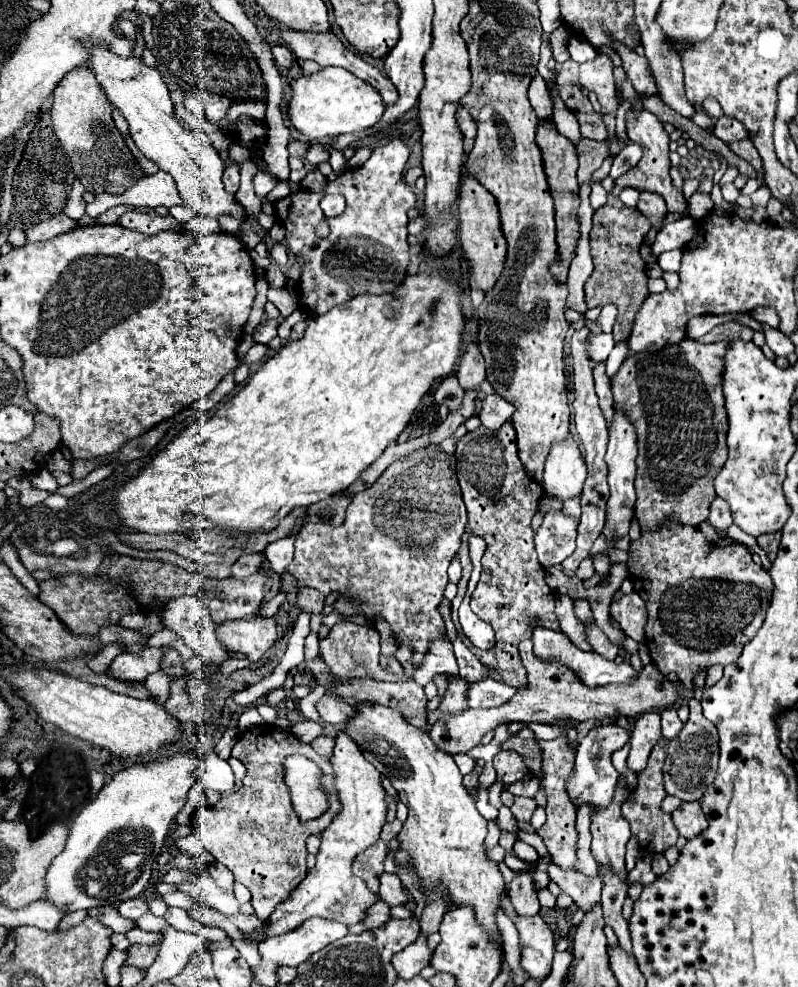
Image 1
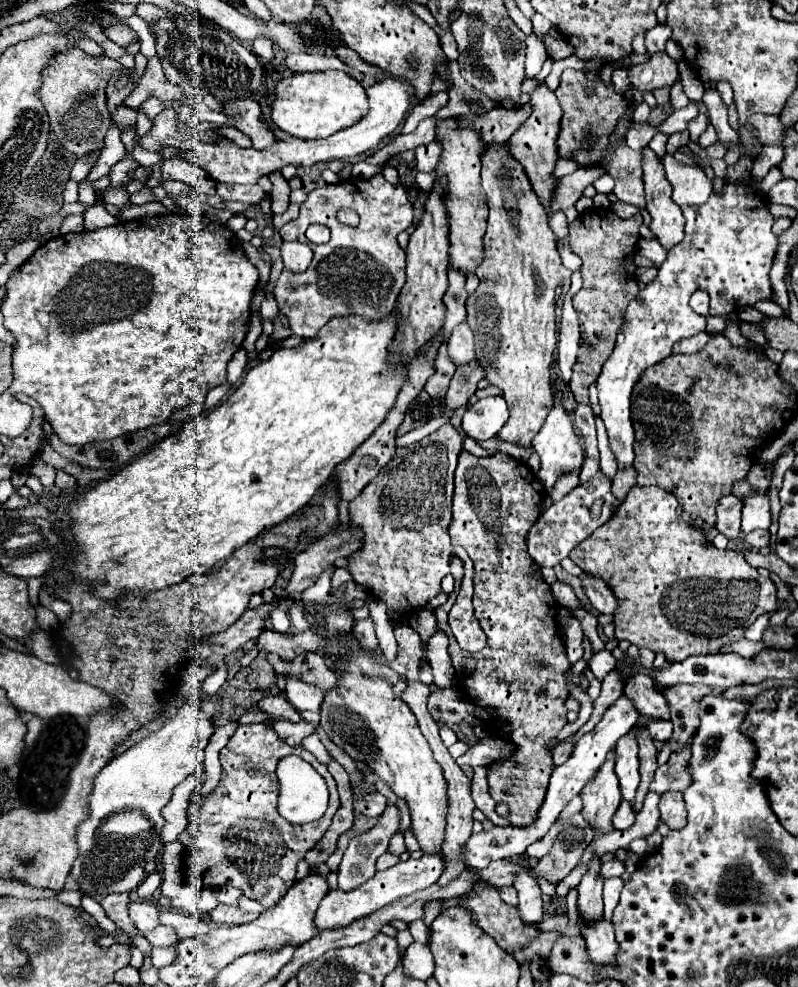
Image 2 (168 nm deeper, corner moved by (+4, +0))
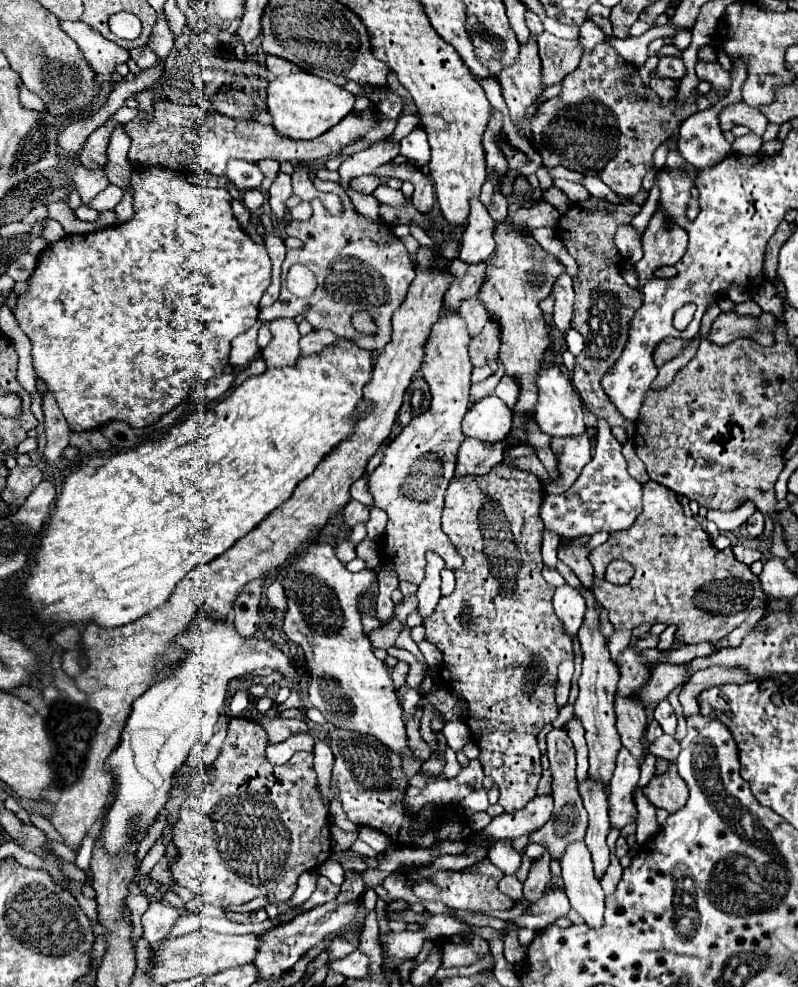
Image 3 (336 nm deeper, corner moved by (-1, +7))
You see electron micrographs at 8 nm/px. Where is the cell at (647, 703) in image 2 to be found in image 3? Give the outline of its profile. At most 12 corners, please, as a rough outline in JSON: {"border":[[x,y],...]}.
{"border":[[667,699],[655,707],[663,733],[675,733],[677,717]]}

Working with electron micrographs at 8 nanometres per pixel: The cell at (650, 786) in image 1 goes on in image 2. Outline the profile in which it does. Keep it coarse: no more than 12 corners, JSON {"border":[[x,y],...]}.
{"border":[[646,726],[632,730],[640,756],[640,786],[632,808],[642,808],[652,782],[656,746]]}

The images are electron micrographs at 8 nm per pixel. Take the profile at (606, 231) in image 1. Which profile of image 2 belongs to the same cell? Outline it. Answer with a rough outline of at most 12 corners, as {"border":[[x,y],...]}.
{"border":[[640,212],[570,222],[584,346],[570,390],[588,388],[638,294]]}

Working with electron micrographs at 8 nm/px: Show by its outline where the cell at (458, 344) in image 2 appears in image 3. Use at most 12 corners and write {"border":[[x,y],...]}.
{"border":[[477,297],[463,301],[459,317],[469,337],[477,337],[489,319]]}

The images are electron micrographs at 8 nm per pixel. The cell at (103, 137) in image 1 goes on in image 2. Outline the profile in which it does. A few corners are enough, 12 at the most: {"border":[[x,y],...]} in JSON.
{"border":[[72,46],[40,100],[76,158],[102,150],[106,86],[124,66]]}

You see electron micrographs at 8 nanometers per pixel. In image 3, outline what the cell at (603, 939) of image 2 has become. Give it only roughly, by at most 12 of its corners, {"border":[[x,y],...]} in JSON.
{"border":[[583,841],[561,869],[571,907],[589,927],[605,923],[605,891]]}

